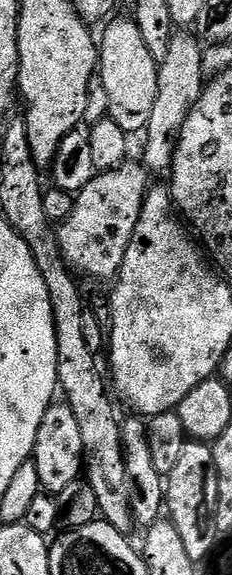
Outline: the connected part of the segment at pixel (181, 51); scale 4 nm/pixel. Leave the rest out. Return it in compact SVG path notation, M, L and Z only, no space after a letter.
M174 35L171 47L167 47L167 56L162 59L157 67L159 91L155 95L155 107L151 111L151 119L143 131L145 137L145 157L143 164L150 174L157 175L164 171L172 170L173 156L179 143L179 135L187 117L199 103L201 93L207 84L206 75L203 73L203 45L196 36L181 37Z

